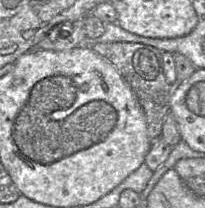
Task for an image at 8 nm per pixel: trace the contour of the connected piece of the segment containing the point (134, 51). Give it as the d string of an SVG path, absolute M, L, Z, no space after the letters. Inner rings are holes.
M106 42L106 43L96 43L91 45L91 48L96 53L105 57L109 60L125 81L130 85L133 92L135 93L146 118L147 123L147 133L151 141L162 137L162 126L163 122L170 112L170 95L172 89L175 85L170 85L163 72L163 60L162 60L162 51L156 49L155 47L145 45L142 43L133 43L133 42Z

